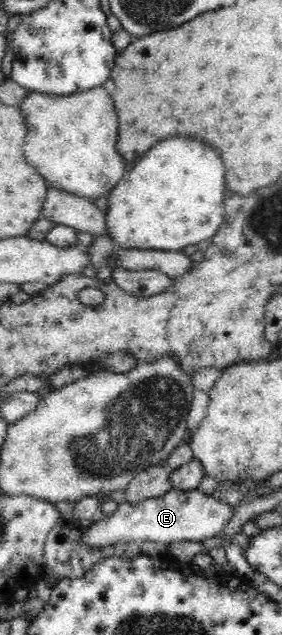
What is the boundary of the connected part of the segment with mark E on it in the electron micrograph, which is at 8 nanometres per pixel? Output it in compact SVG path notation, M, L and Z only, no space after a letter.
M172 488L166 495L148 498L138 503L125 501L118 504L112 515L103 515L98 522L92 523L88 531L82 533L82 542L90 548L99 548L116 542L161 541L168 544L173 541L205 541L218 533L232 521L238 506L224 504L200 490L178 490Z

